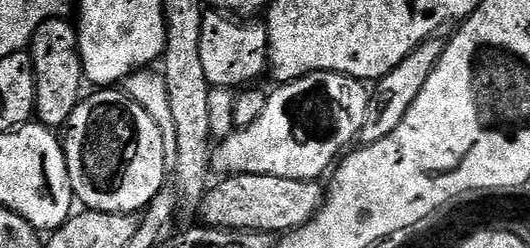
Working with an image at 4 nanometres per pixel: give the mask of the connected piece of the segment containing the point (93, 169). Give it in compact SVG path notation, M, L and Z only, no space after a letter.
M98 89L95 95L87 94L79 102L70 121L64 128L64 150L68 177L74 190L74 196L84 201L87 209L104 213L124 213L133 215L141 212L166 186L168 168L164 157L164 137L160 137L160 129L156 129L156 121L132 101L125 90Z

